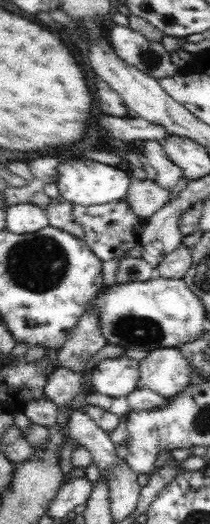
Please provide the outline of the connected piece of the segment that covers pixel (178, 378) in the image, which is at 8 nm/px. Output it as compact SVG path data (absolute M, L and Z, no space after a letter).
M160 348L149 352L140 362L139 387L152 389L166 398L183 393L189 386L191 370L177 348Z

